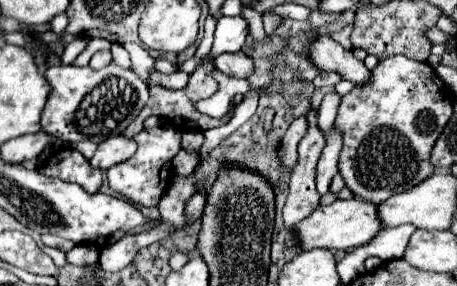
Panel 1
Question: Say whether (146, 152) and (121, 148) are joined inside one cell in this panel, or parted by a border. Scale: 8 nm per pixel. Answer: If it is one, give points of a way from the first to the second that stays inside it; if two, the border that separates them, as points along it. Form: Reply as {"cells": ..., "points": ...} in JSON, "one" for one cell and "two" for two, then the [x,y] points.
{"cells":"two","points":[[106,171],[121,162],[125,162],[125,160],[129,160],[135,154],[137,143],[133,139]]}

